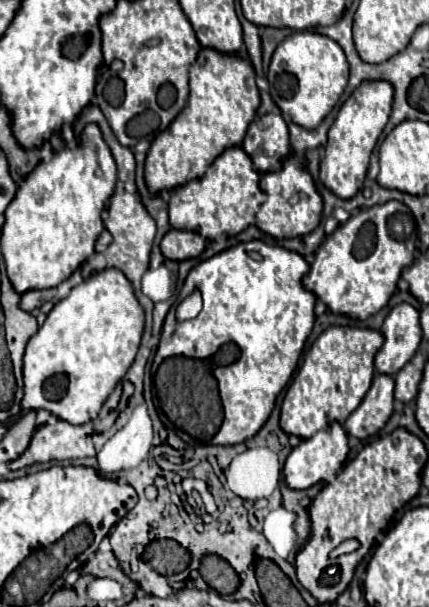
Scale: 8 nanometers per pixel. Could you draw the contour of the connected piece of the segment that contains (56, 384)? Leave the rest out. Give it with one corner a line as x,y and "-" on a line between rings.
105,268
93,272
79,286
71,288
67,298
63,298
53,306
45,324
27,342
23,360
23,382
25,382
25,396
21,402
23,412
27,412
29,408
35,410
45,408
71,424
85,424
93,420
99,414
111,390
115,388
115,384
133,364
141,342
143,324
145,324
143,308
135,298
129,278
119,268

